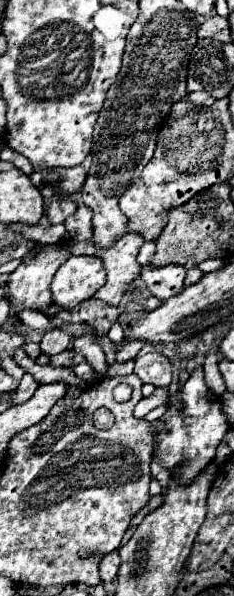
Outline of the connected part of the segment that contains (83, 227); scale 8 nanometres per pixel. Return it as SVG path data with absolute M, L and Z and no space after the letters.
M81 205L71 217L65 219L63 225L65 225L65 229L69 231L69 235L71 235L73 241L89 241L89 237L91 237L91 233L93 233L91 217L93 217L91 209L85 207L85 205Z

